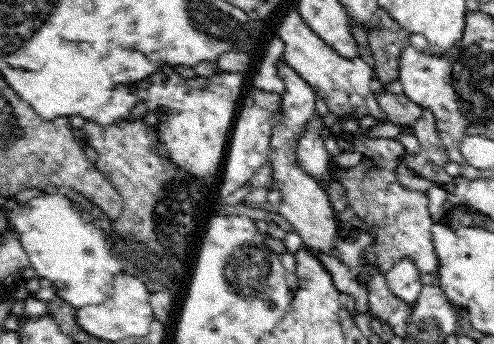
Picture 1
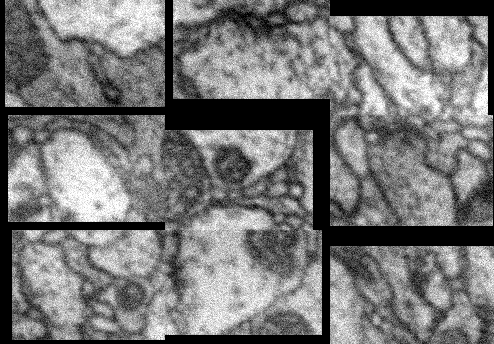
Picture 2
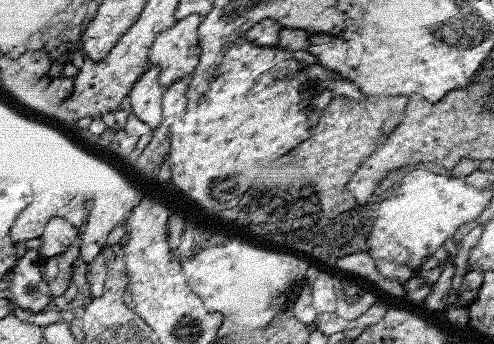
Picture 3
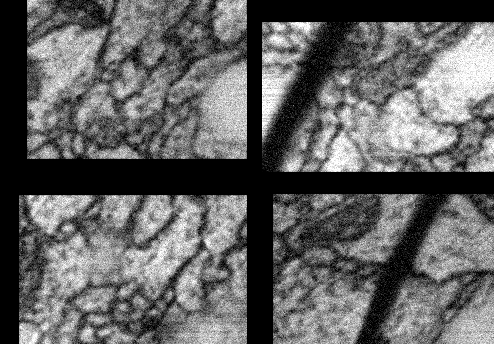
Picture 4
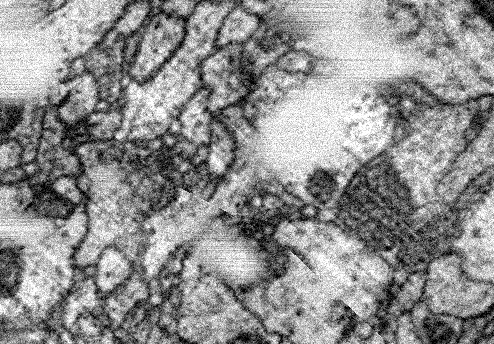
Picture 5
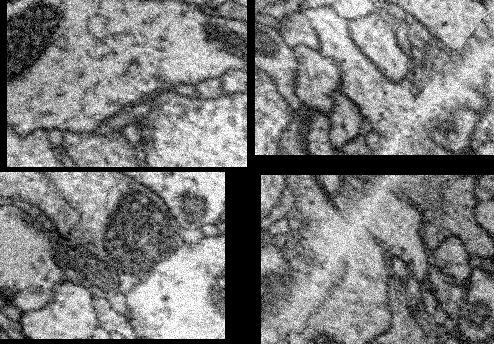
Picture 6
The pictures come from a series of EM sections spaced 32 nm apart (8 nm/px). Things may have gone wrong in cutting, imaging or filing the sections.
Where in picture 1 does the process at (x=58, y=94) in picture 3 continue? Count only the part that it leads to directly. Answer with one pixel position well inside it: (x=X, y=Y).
(x=401, y=112)

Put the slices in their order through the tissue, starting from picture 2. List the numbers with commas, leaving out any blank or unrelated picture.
2, 4, 1, 5, 6, 3

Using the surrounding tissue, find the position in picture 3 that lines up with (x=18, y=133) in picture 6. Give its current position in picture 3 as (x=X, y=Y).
(x=438, y=96)

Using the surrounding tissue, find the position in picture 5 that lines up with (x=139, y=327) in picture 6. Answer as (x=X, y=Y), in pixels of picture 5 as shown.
(x=382, y=304)

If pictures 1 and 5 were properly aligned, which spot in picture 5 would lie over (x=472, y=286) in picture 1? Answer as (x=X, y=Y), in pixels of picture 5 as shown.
(x=44, y=279)

